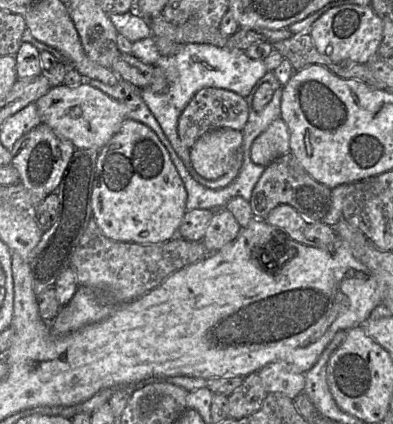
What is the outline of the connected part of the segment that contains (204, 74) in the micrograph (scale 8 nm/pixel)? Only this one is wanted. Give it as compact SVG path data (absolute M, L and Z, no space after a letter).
M186 43L172 56L160 56L155 62L166 74L168 90L158 93L150 88L141 89L142 99L160 124L163 132L172 144L174 150L184 163L195 181L209 189L222 189L228 186L238 175L241 168L241 155L236 156L230 171L217 180L207 180L201 177L192 167L190 149L181 142L178 131L178 119L197 91L203 87L214 87L229 90L246 98L256 82L266 73L267 68L263 60L251 59L243 50L236 48L217 47L208 43Z

